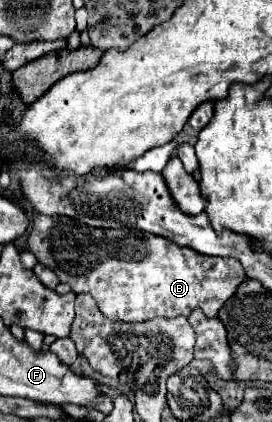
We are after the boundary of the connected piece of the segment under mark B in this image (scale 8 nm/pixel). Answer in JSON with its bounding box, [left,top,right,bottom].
[29,216,245,322]

